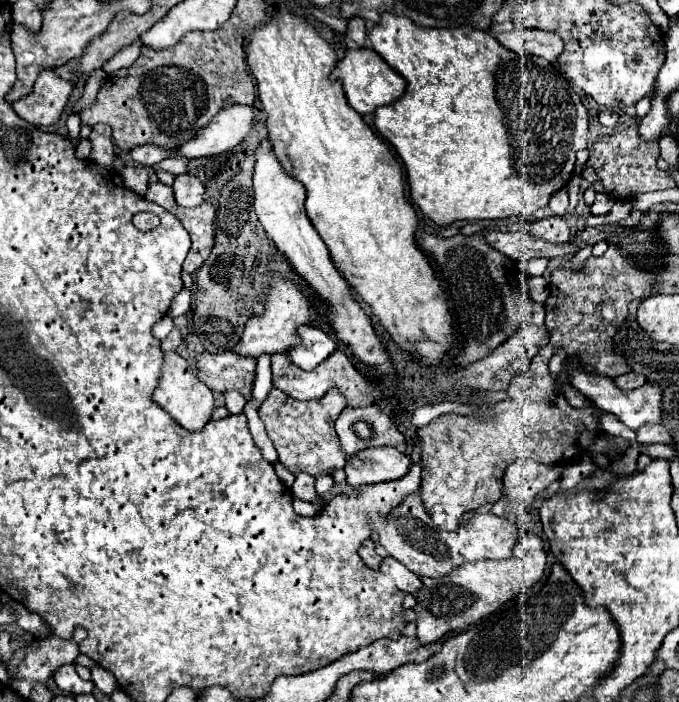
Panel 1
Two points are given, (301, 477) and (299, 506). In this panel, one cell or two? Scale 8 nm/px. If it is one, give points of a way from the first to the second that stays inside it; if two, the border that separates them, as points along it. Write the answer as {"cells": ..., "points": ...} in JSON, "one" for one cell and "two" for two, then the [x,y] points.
{"cells":"two","points":[[294,496],[301,498],[305,501],[317,503],[317,505],[319,505],[320,510]]}

